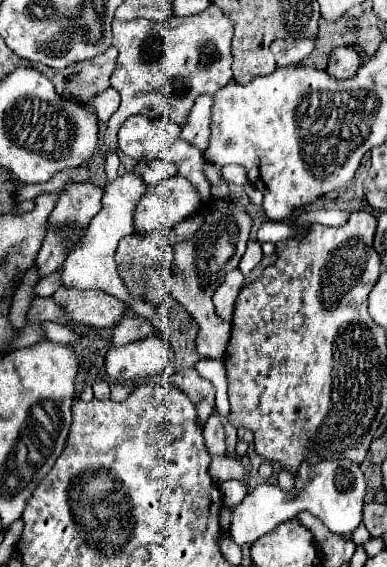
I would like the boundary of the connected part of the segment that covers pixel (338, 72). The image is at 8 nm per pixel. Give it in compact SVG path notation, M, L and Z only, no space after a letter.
M345 45L337 47L331 53L327 73L333 75L335 79L347 79L353 77L359 67L361 67L361 53L353 45Z

